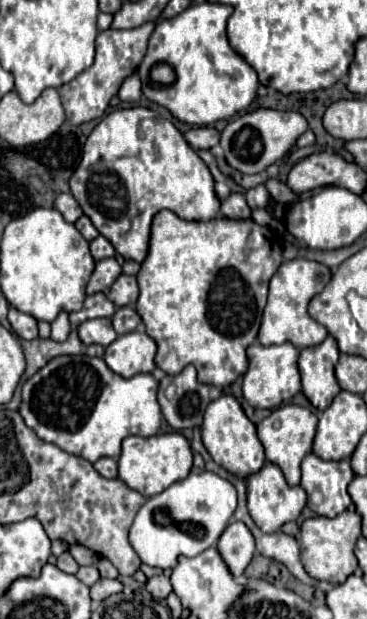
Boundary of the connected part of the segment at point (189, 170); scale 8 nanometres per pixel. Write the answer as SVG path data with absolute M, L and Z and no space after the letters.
M143 107L111 111L89 135L83 147L83 159L69 179L71 193L91 219L95 229L115 247L123 259L143 263L149 251L151 221L161 209L169 209L185 221L211 221L219 213L219 197L215 195L215 181L201 157L189 147L177 127L161 119L155 111Z

